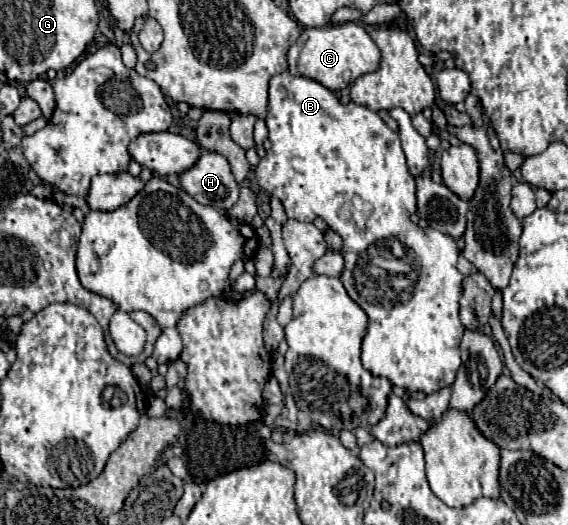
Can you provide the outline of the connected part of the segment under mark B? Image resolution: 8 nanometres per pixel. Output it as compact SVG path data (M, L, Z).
M280 72L270 80L270 102L268 102L268 116L266 116L266 126L270 132L270 142L272 148L268 150L266 158L260 160L260 164L256 166L256 182L262 190L266 190L270 196L278 198L288 214L288 218L292 220L300 220L300 222L312 222L316 218L322 218L328 222L328 226L332 230L336 230L342 240L342 252L344 252L344 260L346 260L346 268L340 276L348 296L368 314L368 332L364 336L362 342L362 364L366 370L370 370L374 376L382 376L388 378L394 386L406 388L410 394L416 392L424 392L424 394L434 394L446 386L450 386L456 378L456 372L460 368L460 338L464 334L464 326L460 324L458 318L458 300L460 300L460 292L462 292L462 274L456 268L456 260L458 260L458 246L450 236L444 236L442 232L436 232L434 228L418 228L412 220L410 214L412 210L416 210L416 182L412 178L412 174L408 172L406 166L406 156L402 152L400 146L400 138L396 132L392 132L386 122L380 118L378 112L368 110L366 106L360 104L340 104L340 100L322 84L302 78L302 76L292 76L290 72Z

